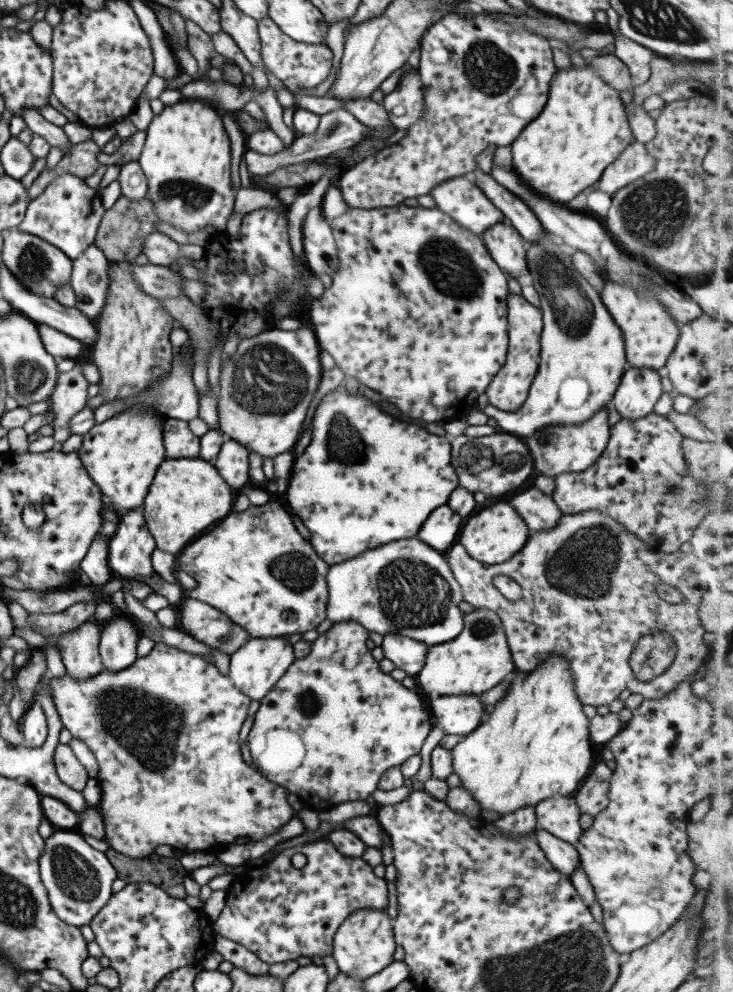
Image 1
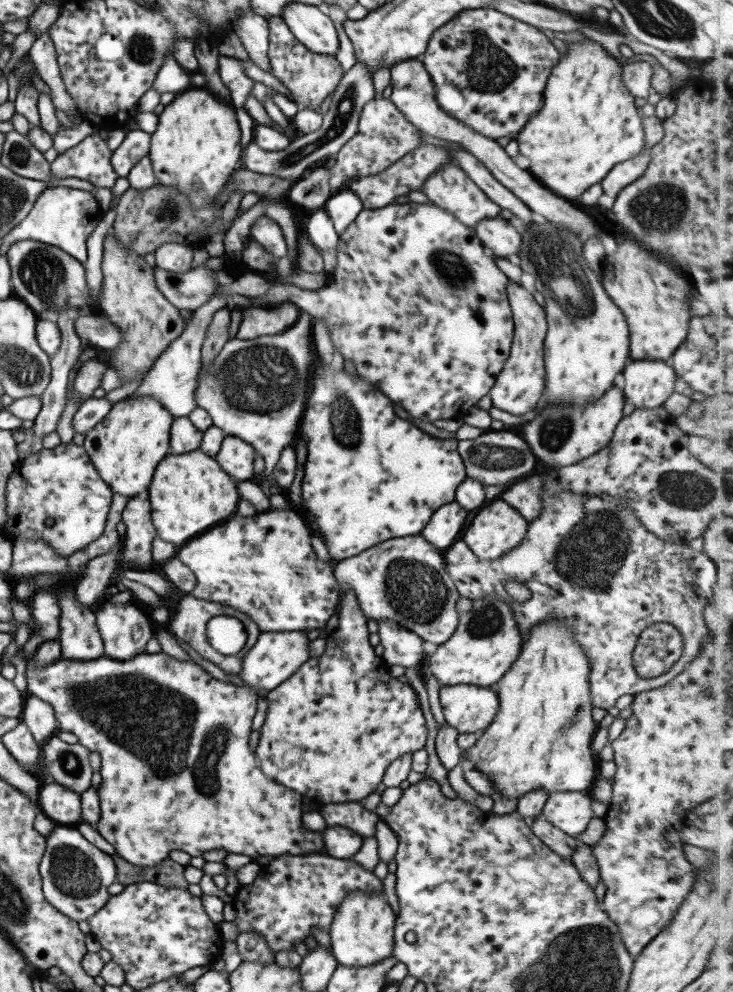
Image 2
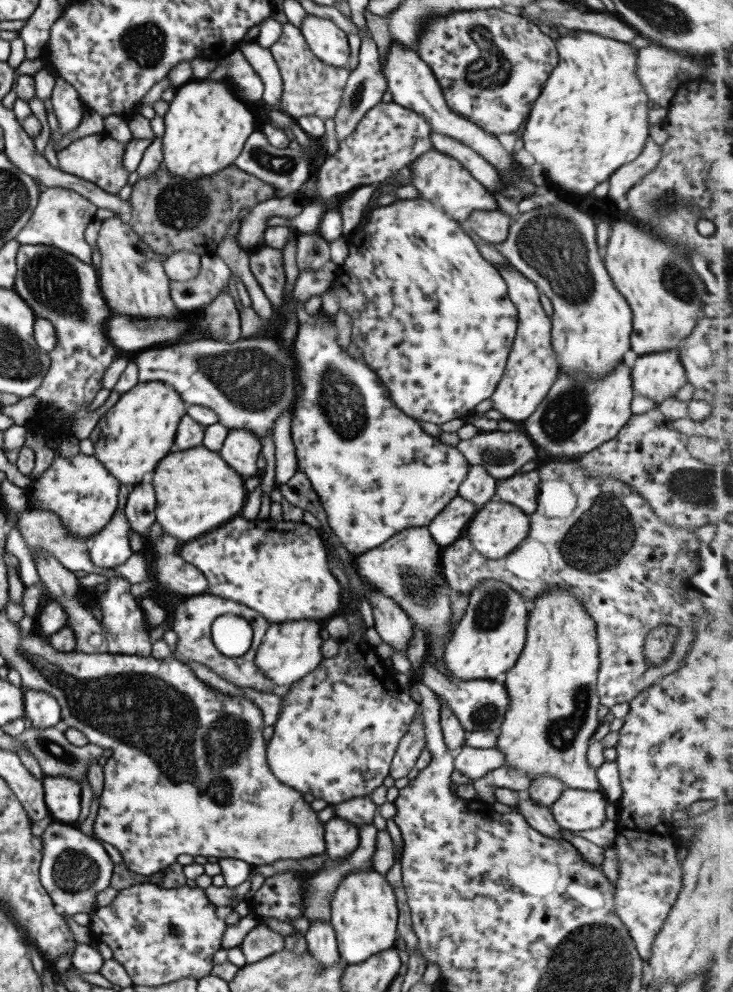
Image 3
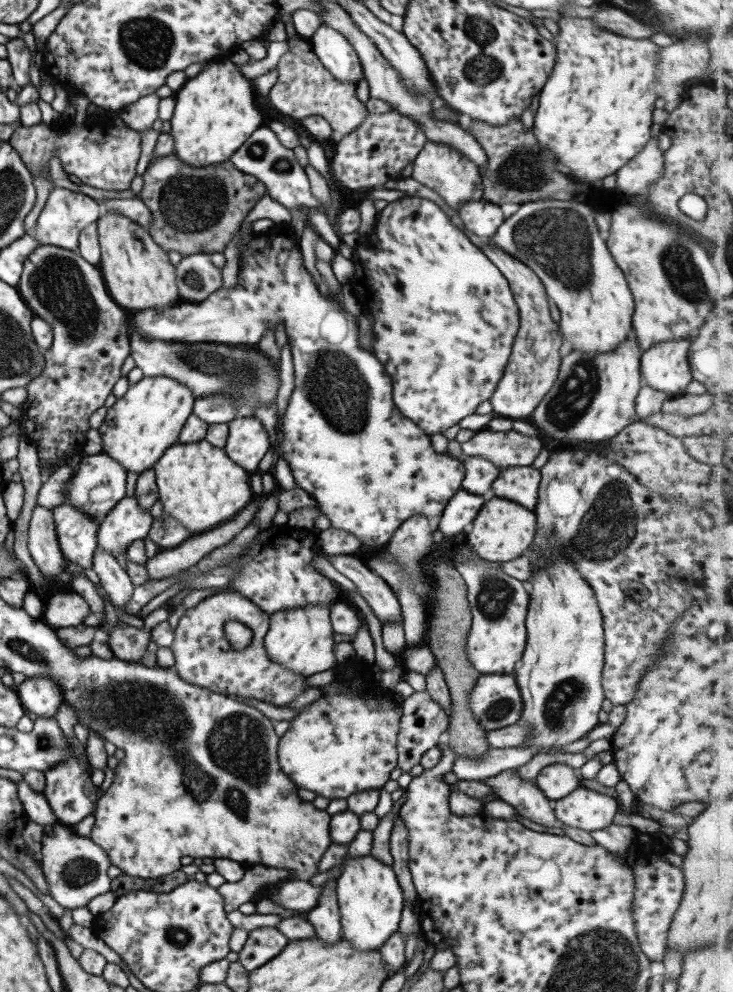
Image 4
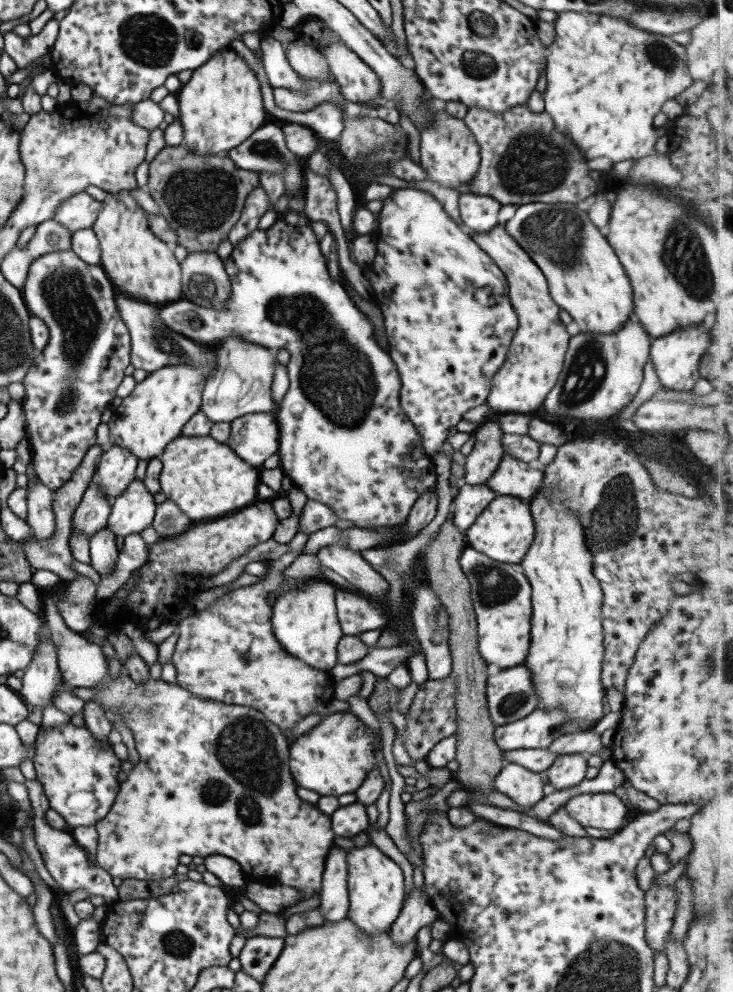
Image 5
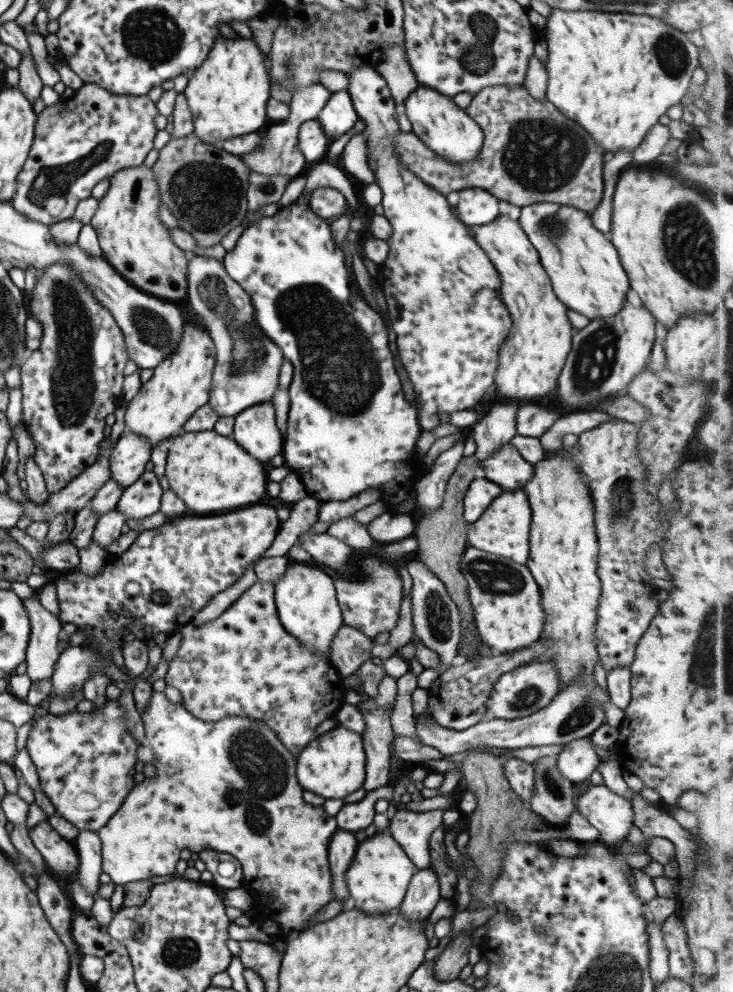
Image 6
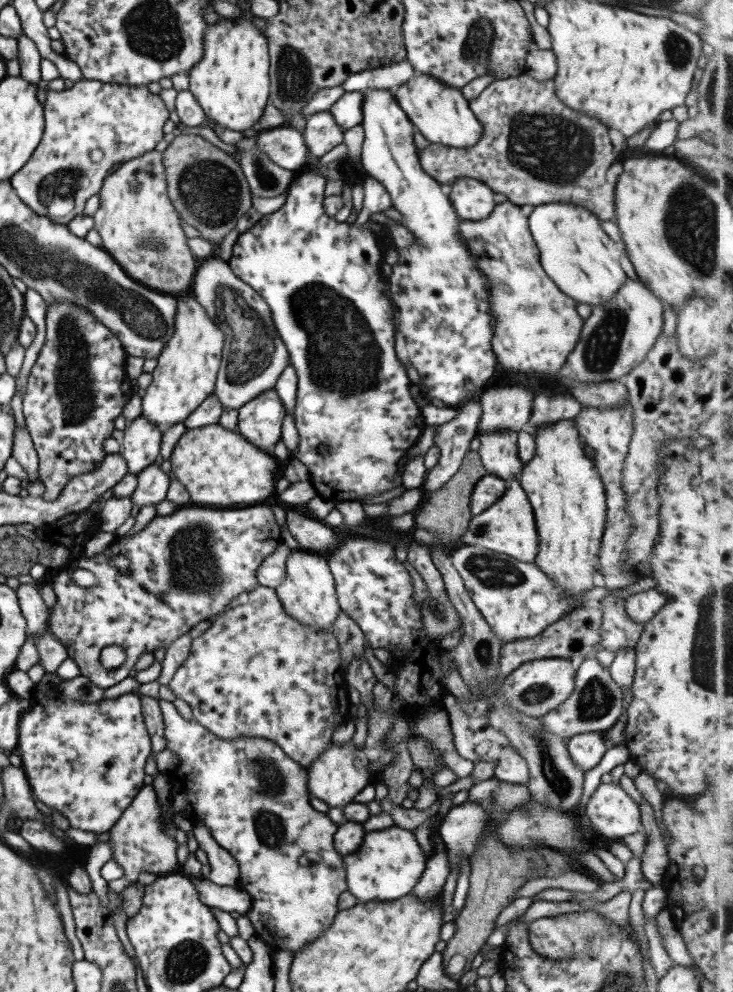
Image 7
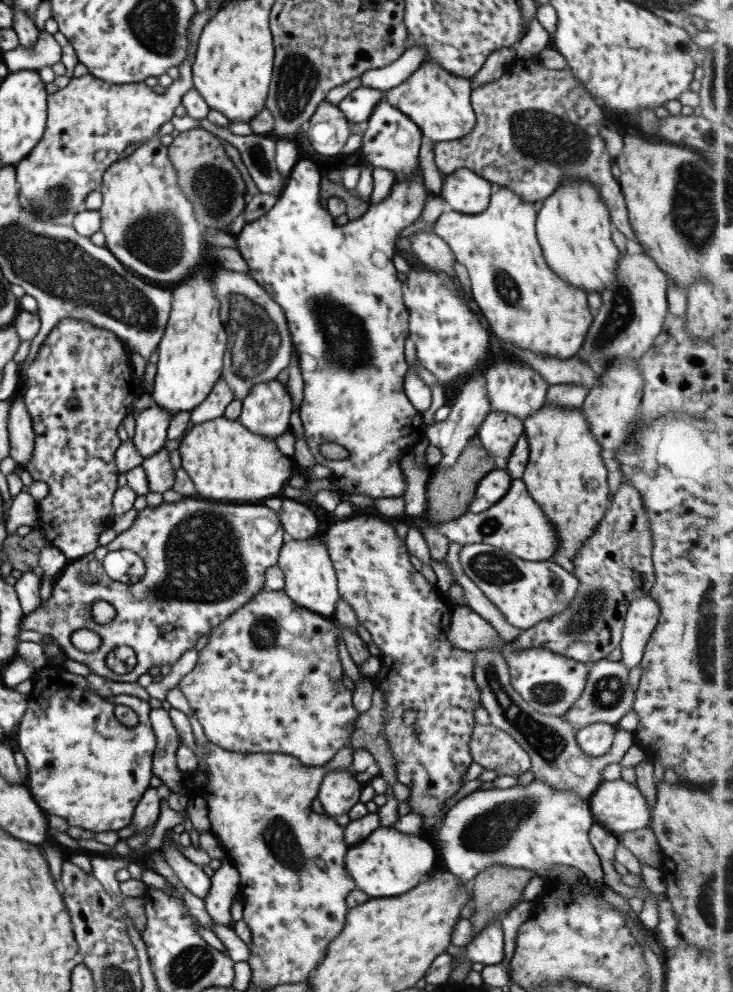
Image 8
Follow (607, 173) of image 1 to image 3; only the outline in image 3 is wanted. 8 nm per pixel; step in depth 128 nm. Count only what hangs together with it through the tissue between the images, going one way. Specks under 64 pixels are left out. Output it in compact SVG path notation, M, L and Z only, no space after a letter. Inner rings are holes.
M647 136L639 156L614 170L607 180L609 182L607 196L617 204L617 208L621 208L621 210L628 208L625 199L626 193L631 187L638 184L650 170L655 169L659 159L660 146Z

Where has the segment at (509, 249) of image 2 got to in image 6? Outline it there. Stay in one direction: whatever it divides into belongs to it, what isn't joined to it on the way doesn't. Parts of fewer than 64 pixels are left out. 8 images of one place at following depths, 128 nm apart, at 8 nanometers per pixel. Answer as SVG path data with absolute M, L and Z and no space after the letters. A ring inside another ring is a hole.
M463 188L452 197L457 217L467 228L490 224L498 212L498 201L481 188Z

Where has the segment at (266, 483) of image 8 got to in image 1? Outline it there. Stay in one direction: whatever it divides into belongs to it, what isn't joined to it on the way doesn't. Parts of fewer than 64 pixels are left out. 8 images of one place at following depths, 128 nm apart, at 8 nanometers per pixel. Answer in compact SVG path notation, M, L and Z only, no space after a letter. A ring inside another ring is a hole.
M165 458L157 467L141 510L155 547L178 555L196 537L232 510L236 491L223 482L212 461L197 458Z

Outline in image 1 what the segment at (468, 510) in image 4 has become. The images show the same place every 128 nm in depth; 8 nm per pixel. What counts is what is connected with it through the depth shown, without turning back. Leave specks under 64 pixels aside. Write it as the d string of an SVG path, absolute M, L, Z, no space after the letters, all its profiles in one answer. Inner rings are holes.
M439 506L435 508L435 512L429 513L425 522L419 527L416 537L428 547L444 553L451 544L455 544L453 536L457 536L459 528L461 518L453 514L447 506Z

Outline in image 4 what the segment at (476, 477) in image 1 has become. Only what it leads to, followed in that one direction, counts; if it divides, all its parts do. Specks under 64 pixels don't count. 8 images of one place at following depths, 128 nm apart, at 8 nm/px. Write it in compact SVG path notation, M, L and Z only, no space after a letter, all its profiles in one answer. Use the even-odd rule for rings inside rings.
M511 429L505 432L479 430L469 440L460 443L463 457L481 456L481 458L489 460L493 466L497 466L499 471L505 470L507 467L530 466L541 449L538 437L521 435Z

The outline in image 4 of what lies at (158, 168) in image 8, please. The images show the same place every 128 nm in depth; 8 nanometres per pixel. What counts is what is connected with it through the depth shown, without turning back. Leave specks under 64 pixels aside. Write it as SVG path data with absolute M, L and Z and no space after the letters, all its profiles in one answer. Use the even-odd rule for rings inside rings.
M112 211L103 212L95 223L100 249L97 267L114 304L132 313L171 307L180 301L175 268L169 263L166 251L155 244L146 229Z

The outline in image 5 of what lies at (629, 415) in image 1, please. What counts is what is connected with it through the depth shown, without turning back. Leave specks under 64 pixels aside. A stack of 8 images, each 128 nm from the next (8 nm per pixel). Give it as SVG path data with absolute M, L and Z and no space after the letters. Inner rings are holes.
M704 323L675 328L673 332L669 332L667 335L652 339L648 360L651 360L651 364L659 376L661 386L664 389L688 393L699 390L702 386L697 363L699 363L699 357L703 355L707 345L709 345L709 329L705 328Z

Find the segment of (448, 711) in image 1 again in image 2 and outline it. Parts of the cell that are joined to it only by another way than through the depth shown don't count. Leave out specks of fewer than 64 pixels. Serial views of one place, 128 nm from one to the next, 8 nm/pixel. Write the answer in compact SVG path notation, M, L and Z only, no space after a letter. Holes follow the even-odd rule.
M465 684L439 687L443 718L459 734L482 731L493 721L499 700L489 688Z

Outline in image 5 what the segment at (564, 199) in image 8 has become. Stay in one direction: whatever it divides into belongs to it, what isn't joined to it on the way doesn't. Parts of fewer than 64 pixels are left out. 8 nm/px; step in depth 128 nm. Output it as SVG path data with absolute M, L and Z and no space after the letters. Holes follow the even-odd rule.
M571 203L521 204L515 210L513 217L504 222L504 230L519 248L523 248L530 255L535 266L541 270L546 280L549 297L558 308L571 316L571 320L577 324L577 332L587 335L611 334L623 326L623 322L629 318L633 309L630 282L606 238L598 232L586 212L575 212L575 210L577 208Z

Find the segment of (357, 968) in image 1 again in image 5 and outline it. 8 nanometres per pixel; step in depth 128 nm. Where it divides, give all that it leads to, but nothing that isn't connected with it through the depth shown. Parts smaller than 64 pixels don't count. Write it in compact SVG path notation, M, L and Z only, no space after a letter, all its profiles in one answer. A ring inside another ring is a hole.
M365 844L345 855L347 862L346 886L349 920L365 937L387 932L396 920L404 900L403 874L399 866L375 845Z

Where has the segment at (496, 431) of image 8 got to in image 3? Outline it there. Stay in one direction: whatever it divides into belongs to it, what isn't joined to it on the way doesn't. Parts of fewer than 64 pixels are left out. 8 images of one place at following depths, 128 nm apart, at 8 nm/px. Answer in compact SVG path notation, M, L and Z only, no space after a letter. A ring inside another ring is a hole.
M537 468L497 480L494 499L504 501L530 515L536 509L536 492L539 484Z

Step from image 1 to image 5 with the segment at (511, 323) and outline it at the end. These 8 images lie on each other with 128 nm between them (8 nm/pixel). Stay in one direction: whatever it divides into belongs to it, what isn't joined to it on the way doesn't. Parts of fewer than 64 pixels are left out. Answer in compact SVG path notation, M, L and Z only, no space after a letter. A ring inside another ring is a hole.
M497 224L490 232L474 233L471 238L504 274L508 300L517 317L517 328L501 368L492 376L485 403L501 414L531 413L540 406L556 383L569 334L559 321L559 310L549 297L543 273L530 255L505 233L503 224Z

